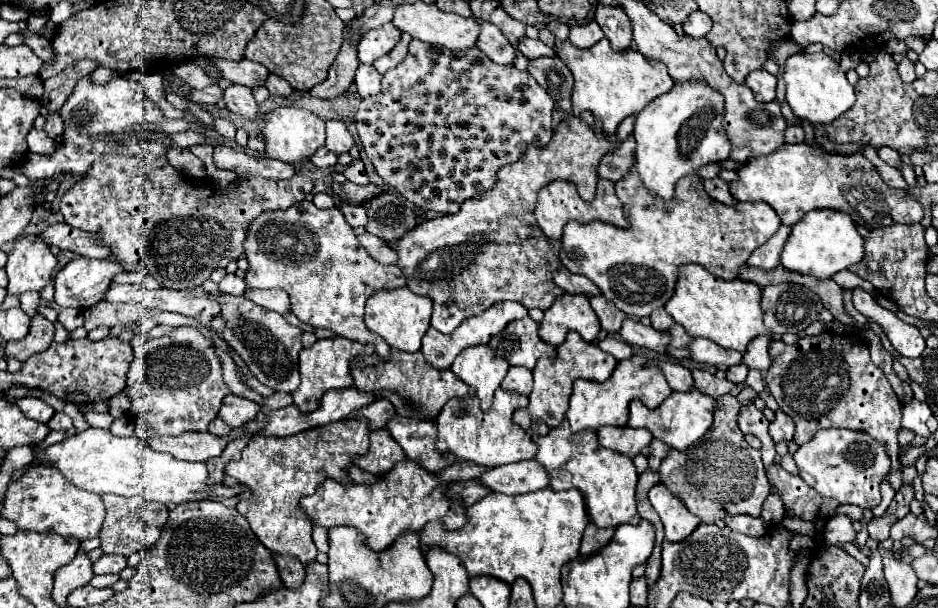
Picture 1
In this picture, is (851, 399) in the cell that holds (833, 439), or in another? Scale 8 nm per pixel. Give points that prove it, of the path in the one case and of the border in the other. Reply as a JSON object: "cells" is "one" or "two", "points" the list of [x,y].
{"cells":"two","points":[[799,447],[809,442],[819,429],[837,428],[862,431],[873,435],[874,438],[877,438],[887,447],[891,459],[890,473]]}

